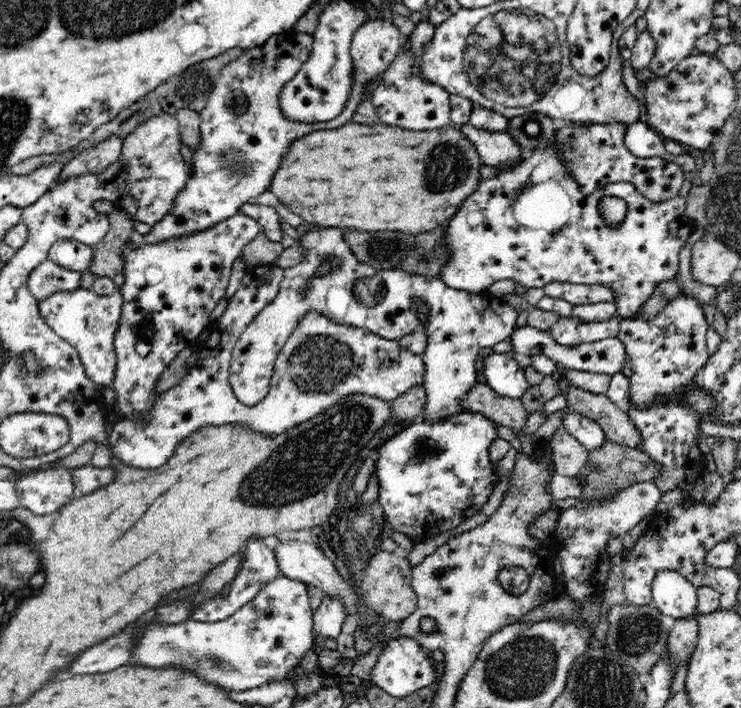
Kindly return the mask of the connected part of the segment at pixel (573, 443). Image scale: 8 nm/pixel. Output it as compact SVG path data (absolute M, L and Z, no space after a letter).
M564 428L552 434L548 445L556 473L574 477L584 468L588 460L588 450Z

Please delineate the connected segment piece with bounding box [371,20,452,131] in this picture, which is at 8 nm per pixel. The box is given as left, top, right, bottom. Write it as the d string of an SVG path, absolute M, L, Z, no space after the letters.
M429 21L420 22L409 35L412 48L400 54L389 64L379 83L371 94L371 103L384 125L412 129L413 131L436 130L452 125L448 91L440 85L428 83L418 75L416 64L420 60L419 49L424 49L434 36L434 25Z

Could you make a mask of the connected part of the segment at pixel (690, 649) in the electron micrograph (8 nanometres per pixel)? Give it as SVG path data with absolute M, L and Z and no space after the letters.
M700 613L684 618L676 618L674 625L669 630L669 640L667 648L673 654L673 666L676 667L680 662L684 662L690 654L694 652L697 645L699 633Z

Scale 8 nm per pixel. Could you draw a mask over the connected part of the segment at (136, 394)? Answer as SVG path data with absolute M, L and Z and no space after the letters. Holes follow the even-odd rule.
M236 213L196 234L152 242L128 251L124 262L126 280L120 291L123 299L122 316L114 341L117 365L112 388L116 391L115 406L118 408L118 420L142 421L142 425L148 425L149 410L155 400L160 399L160 394L155 391L162 373L190 341L198 340L198 335L211 326L210 314L213 313L218 301L225 298L236 260L241 257L243 248L259 233L262 233L262 229L254 219ZM140 340L146 340L152 346L146 356L136 353L134 346Z

